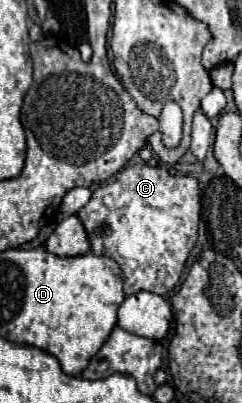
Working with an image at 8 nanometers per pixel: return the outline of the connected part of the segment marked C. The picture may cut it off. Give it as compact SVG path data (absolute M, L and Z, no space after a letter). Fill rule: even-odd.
M144 161L124 167L116 179L100 185L92 191L92 199L76 213L82 221L94 255L106 255L114 259L124 273L124 293L134 295L138 291L152 291L166 297L180 281L190 251L198 241L200 223L200 187L192 175L174 175L168 169L148 165Z

